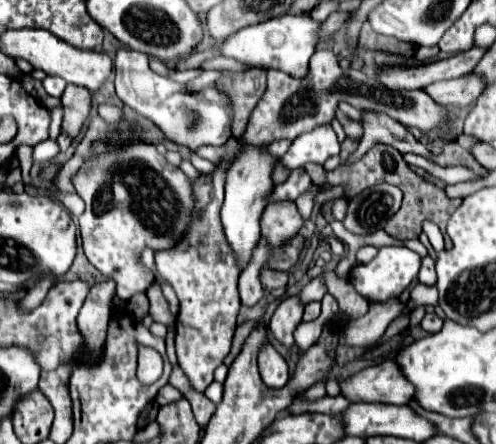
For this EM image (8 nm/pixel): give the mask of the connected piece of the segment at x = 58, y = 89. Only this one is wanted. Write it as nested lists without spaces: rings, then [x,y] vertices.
[[[45,76],[43,86],[45,86],[45,90],[47,90],[49,96],[61,96],[63,90],[65,90],[65,86],[67,86],[67,82],[61,80],[61,78],[57,78],[57,76]]]

